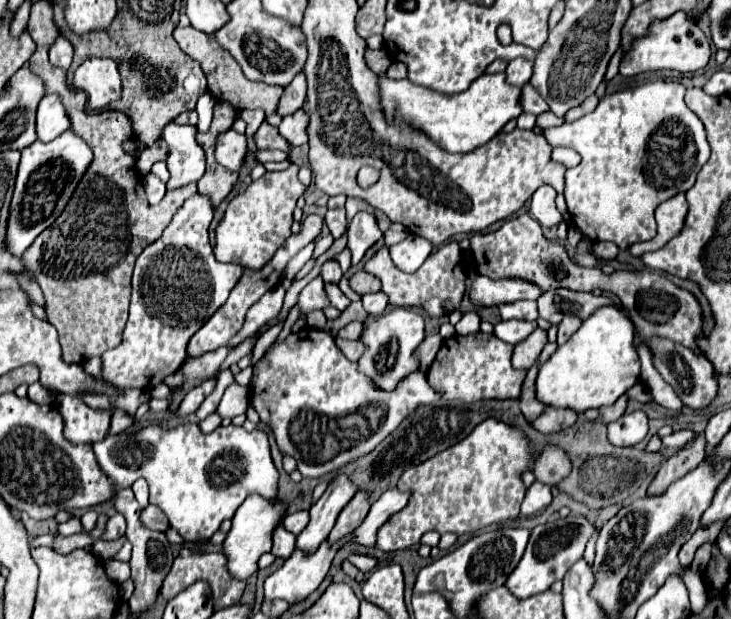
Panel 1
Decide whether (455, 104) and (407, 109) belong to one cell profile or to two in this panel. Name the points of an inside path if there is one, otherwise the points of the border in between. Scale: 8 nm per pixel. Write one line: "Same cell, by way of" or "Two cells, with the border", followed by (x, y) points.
Same cell, by way of (431, 119)

